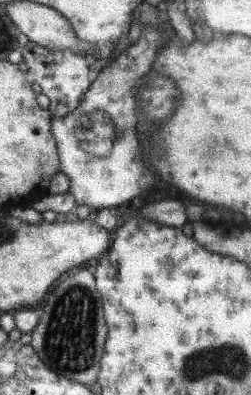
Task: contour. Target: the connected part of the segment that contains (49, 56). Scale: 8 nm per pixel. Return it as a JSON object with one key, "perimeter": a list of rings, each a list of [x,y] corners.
{"perimeter":[[[28,41],[25,45],[18,46],[22,55],[22,65],[30,76],[33,83],[39,85],[41,93],[49,99],[49,113],[52,117],[65,117],[79,105],[81,95],[91,85],[89,79],[89,62],[87,56],[77,54],[71,50],[48,50],[47,48]]]}

